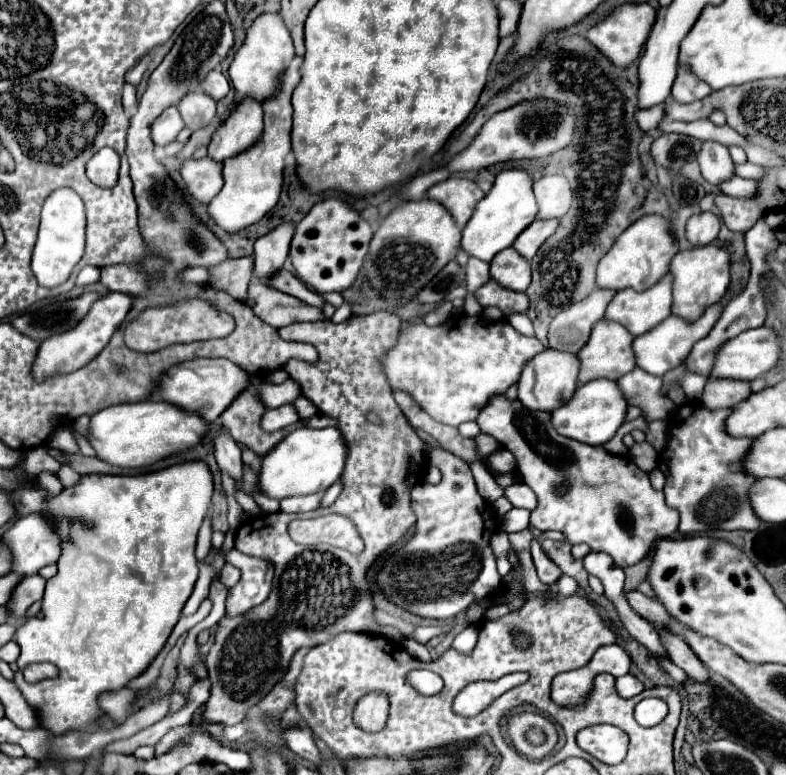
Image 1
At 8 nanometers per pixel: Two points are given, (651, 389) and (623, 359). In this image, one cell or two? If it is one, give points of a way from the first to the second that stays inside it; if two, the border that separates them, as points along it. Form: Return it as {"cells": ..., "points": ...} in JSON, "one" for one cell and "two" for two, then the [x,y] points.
{"cells":"two","points":[[617,382],[621,377],[624,377],[627,373],[630,373],[631,371],[633,371],[633,369],[635,369],[635,367],[637,367]]}

